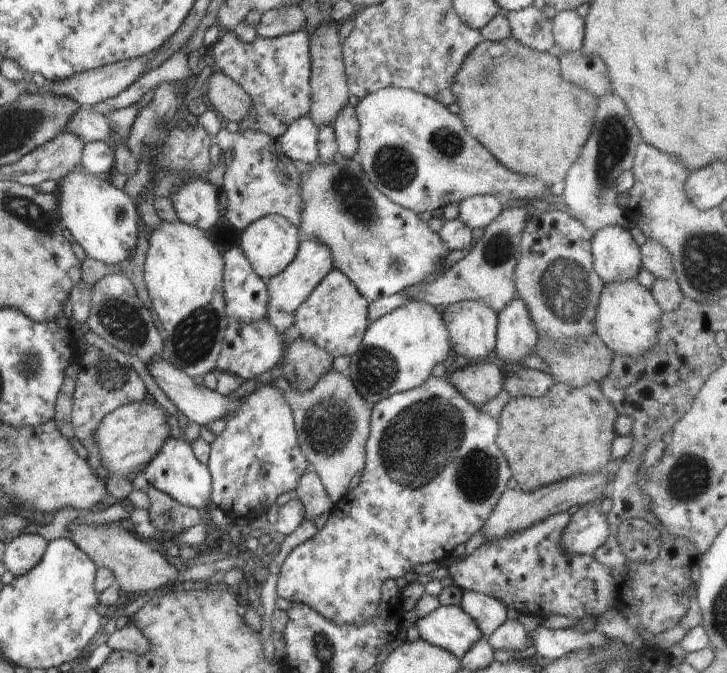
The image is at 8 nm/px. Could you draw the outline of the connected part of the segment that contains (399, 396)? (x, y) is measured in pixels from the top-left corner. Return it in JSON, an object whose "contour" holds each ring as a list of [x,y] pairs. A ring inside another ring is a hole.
{"contour":[[[430,375],[420,386],[416,388],[392,394],[388,398],[379,400],[371,408],[370,432],[365,444],[365,467],[362,470],[360,483],[354,490],[348,490],[345,496],[334,503],[328,521],[308,541],[303,542],[288,554],[281,567],[277,581],[277,596],[286,598],[293,603],[304,603],[324,618],[335,622],[337,625],[362,625],[377,615],[381,601],[381,586],[384,581],[404,577],[412,571],[417,564],[428,562],[442,562],[452,555],[456,546],[464,544],[473,534],[482,530],[487,518],[495,509],[501,494],[506,490],[506,484],[510,480],[510,468],[506,464],[506,458],[496,446],[496,434],[498,434],[498,421],[485,413],[480,407],[473,405],[463,394],[449,381],[448,377],[435,377]]]}

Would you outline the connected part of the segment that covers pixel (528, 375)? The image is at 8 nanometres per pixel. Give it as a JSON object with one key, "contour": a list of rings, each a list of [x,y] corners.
{"contour":[[[530,367],[520,368],[518,372],[508,374],[503,388],[512,398],[518,397],[541,397],[552,388],[555,380],[548,372],[531,369]]]}

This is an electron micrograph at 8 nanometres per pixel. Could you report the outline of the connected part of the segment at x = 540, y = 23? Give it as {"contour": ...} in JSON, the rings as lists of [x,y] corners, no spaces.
{"contour":[[[528,6],[518,12],[504,12],[510,24],[511,37],[527,48],[539,52],[552,51],[552,19],[540,8]]]}

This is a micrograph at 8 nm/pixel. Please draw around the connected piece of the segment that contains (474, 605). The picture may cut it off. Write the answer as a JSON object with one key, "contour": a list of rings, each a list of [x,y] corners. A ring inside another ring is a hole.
{"contour":[[[463,591],[459,606],[475,620],[484,637],[489,637],[508,619],[504,603],[481,592]]]}

